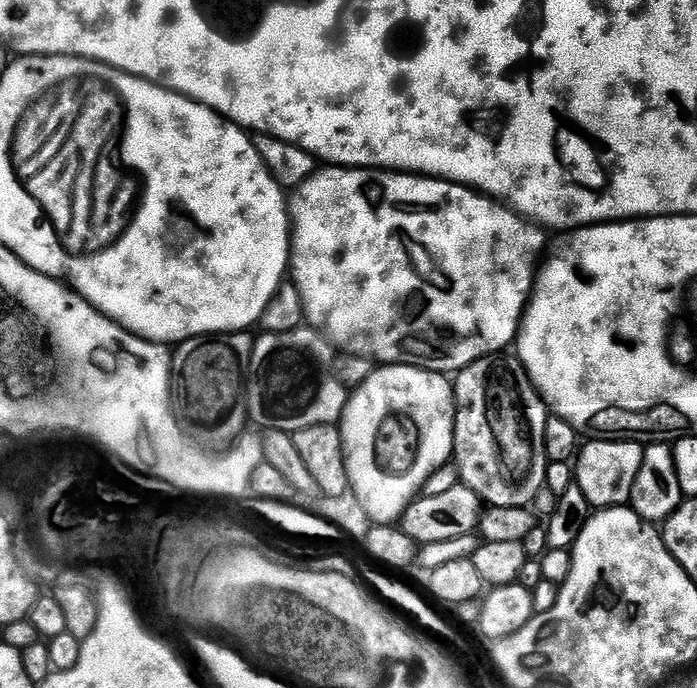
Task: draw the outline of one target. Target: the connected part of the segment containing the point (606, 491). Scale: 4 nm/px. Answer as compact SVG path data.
M592 438L574 460L574 482L596 510L623 508L631 501L634 478L642 467L645 445L636 438Z

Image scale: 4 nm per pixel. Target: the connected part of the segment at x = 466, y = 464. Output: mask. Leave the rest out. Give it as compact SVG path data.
M497 354L494 356L483 356L470 362L462 371L455 373L452 393L456 399L456 421L454 422L454 465L460 471L459 479L474 494L478 494L485 505L497 508L498 506L510 506L511 508L527 508L531 505L535 492L546 482L546 470L549 462L548 456L544 453L544 435L546 434L546 422L550 415L550 409L541 398L536 387L532 384L528 371L520 363L519 359L507 360L507 355Z

